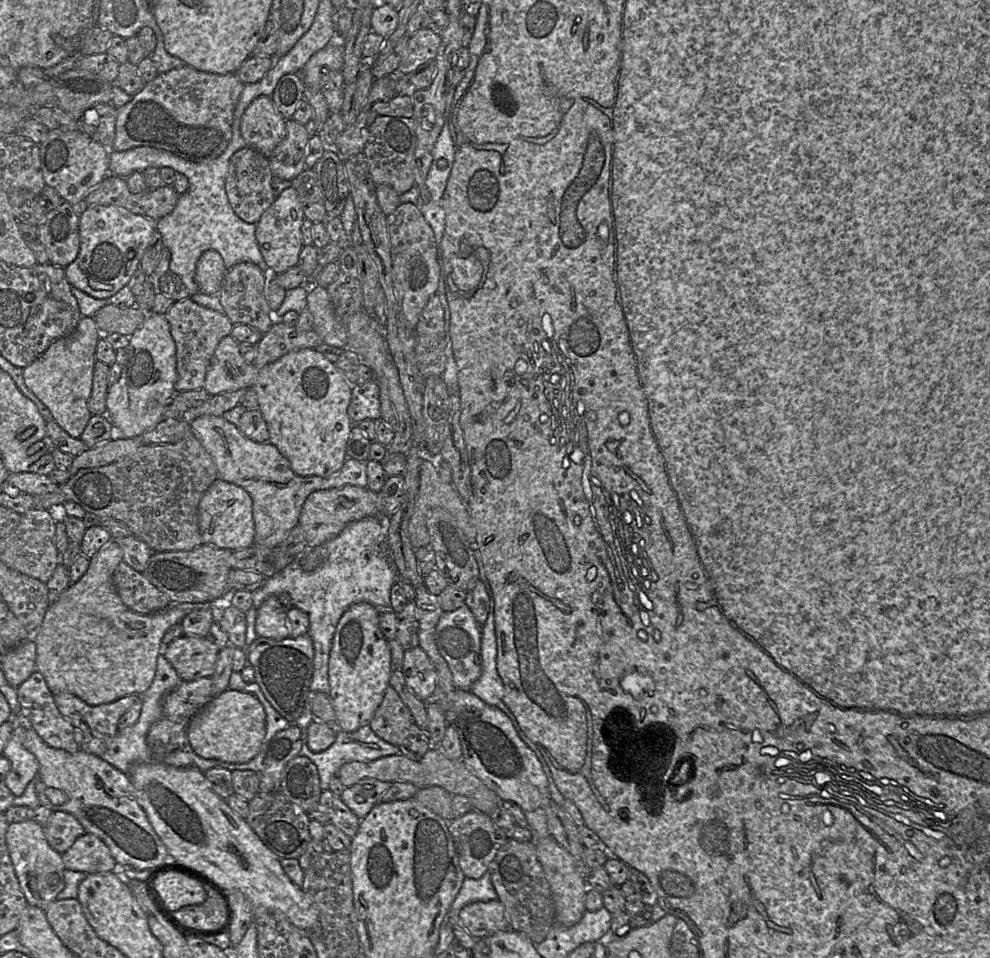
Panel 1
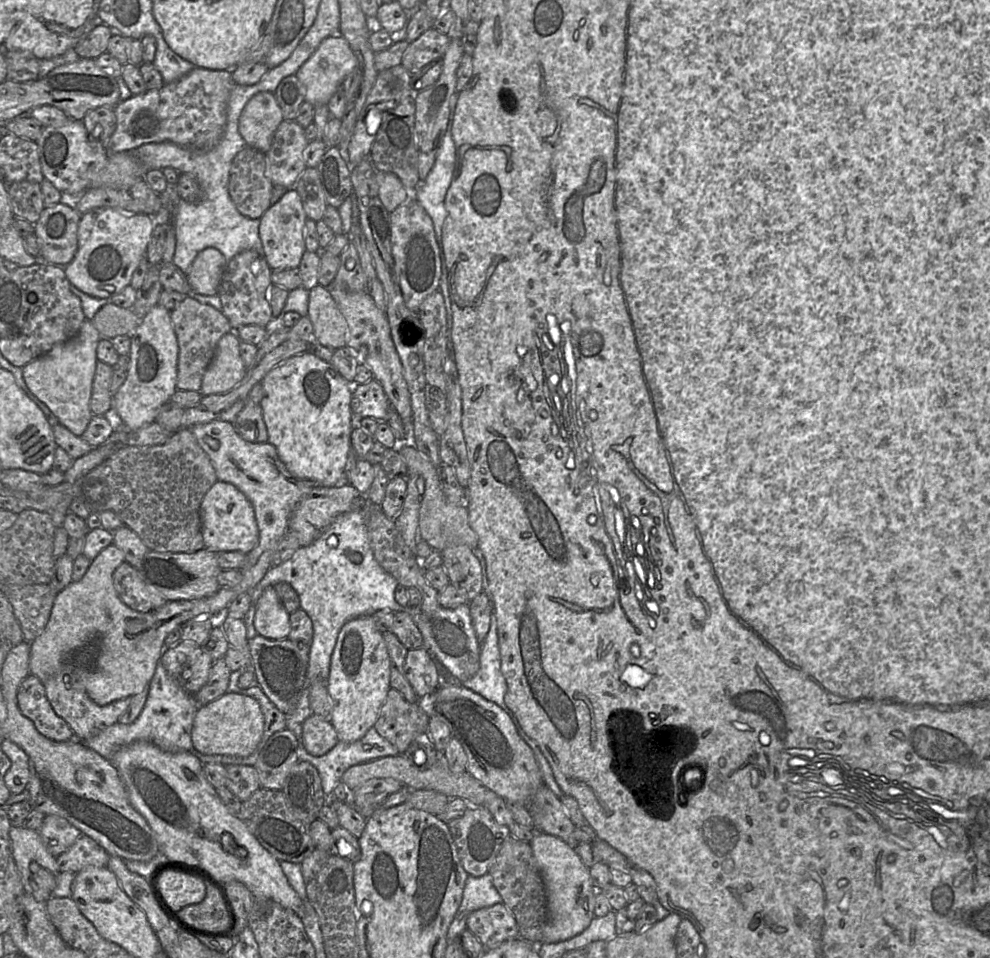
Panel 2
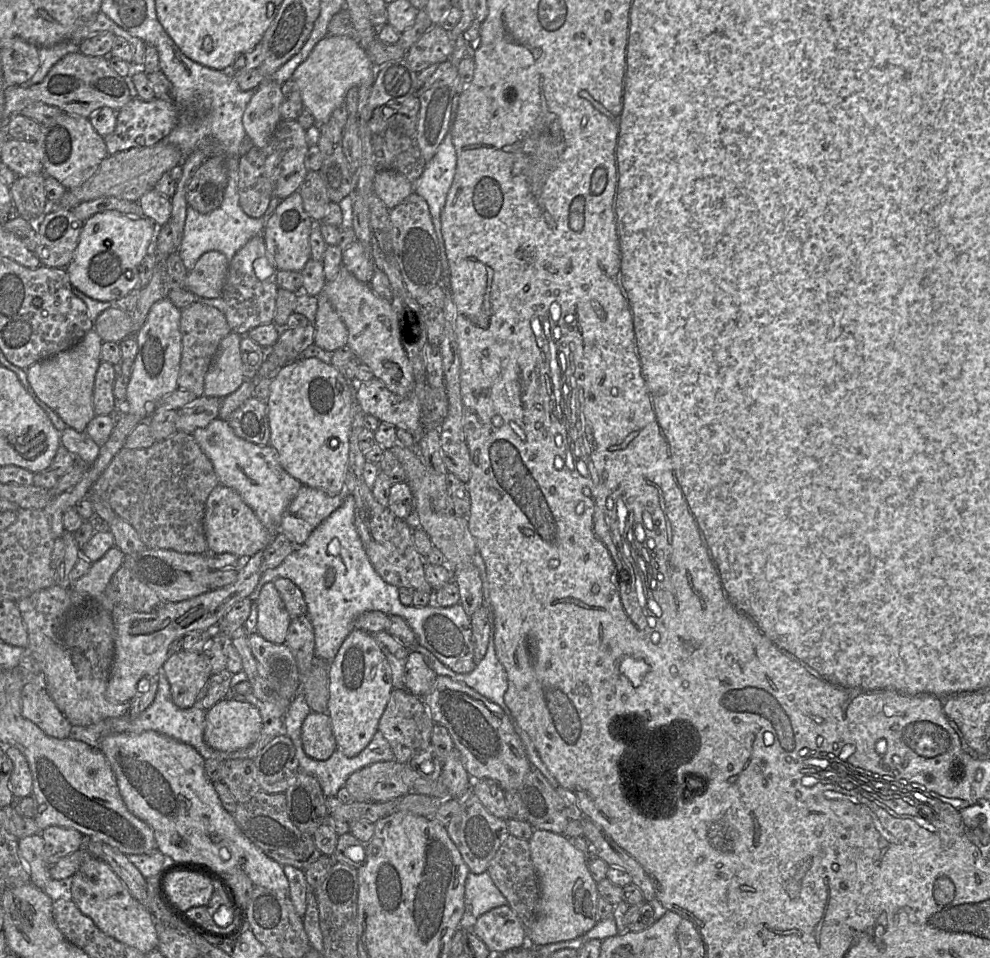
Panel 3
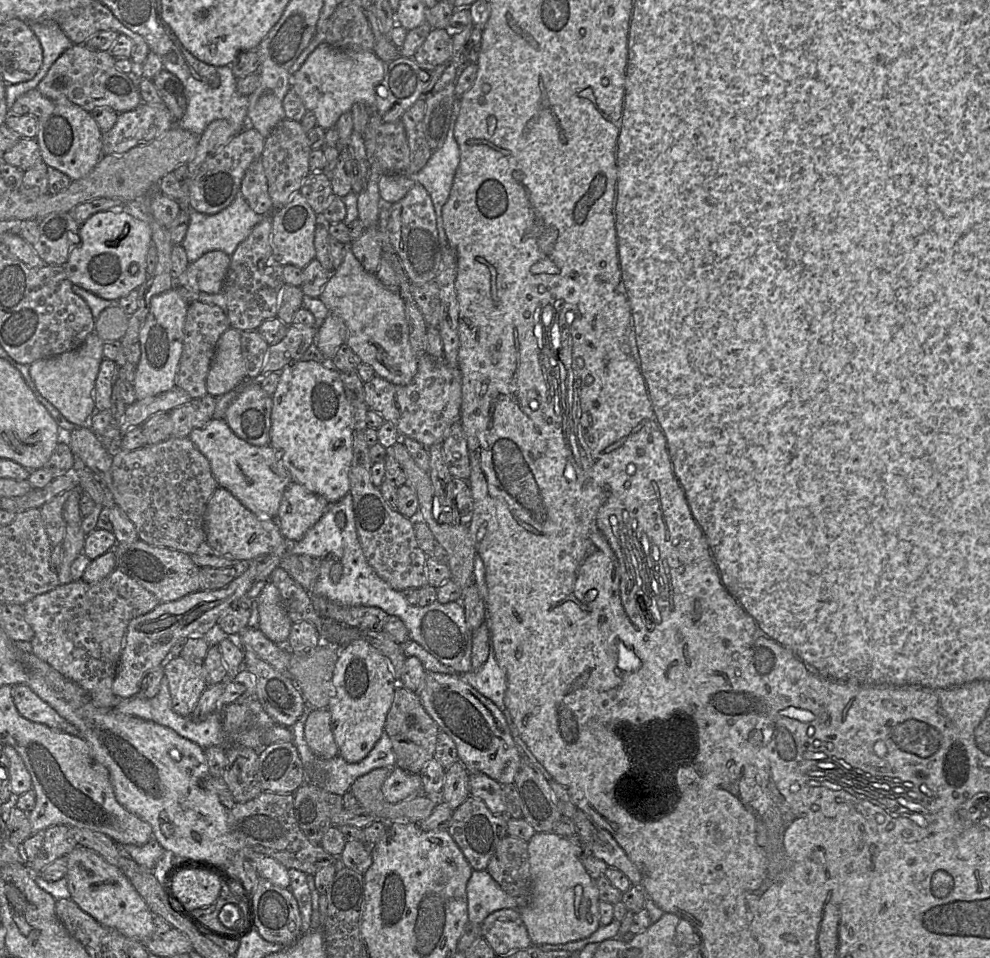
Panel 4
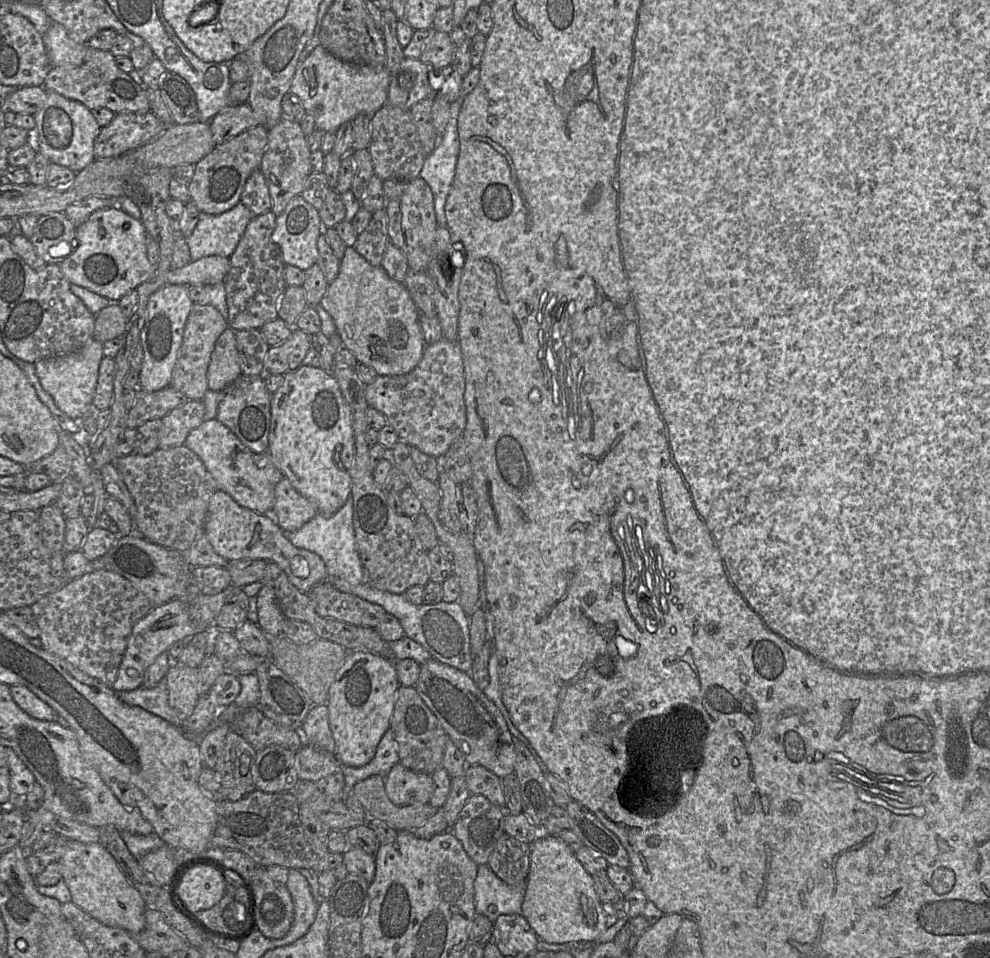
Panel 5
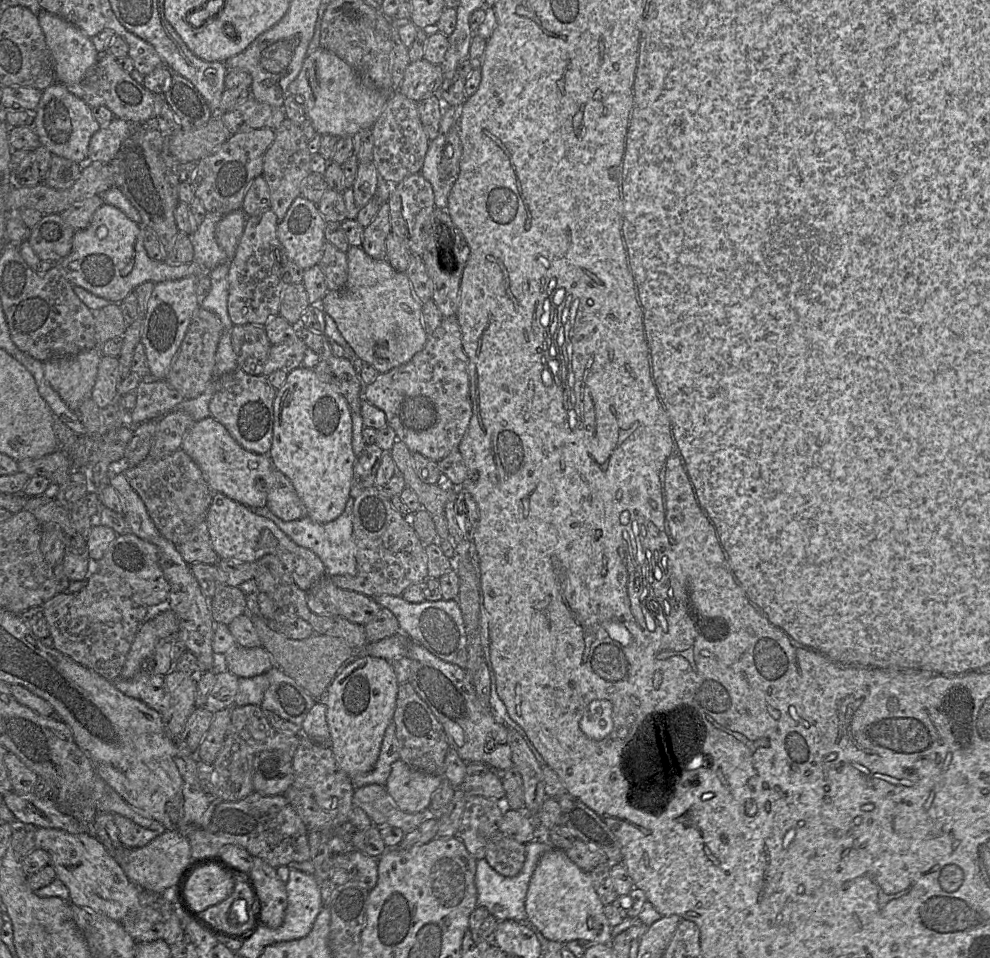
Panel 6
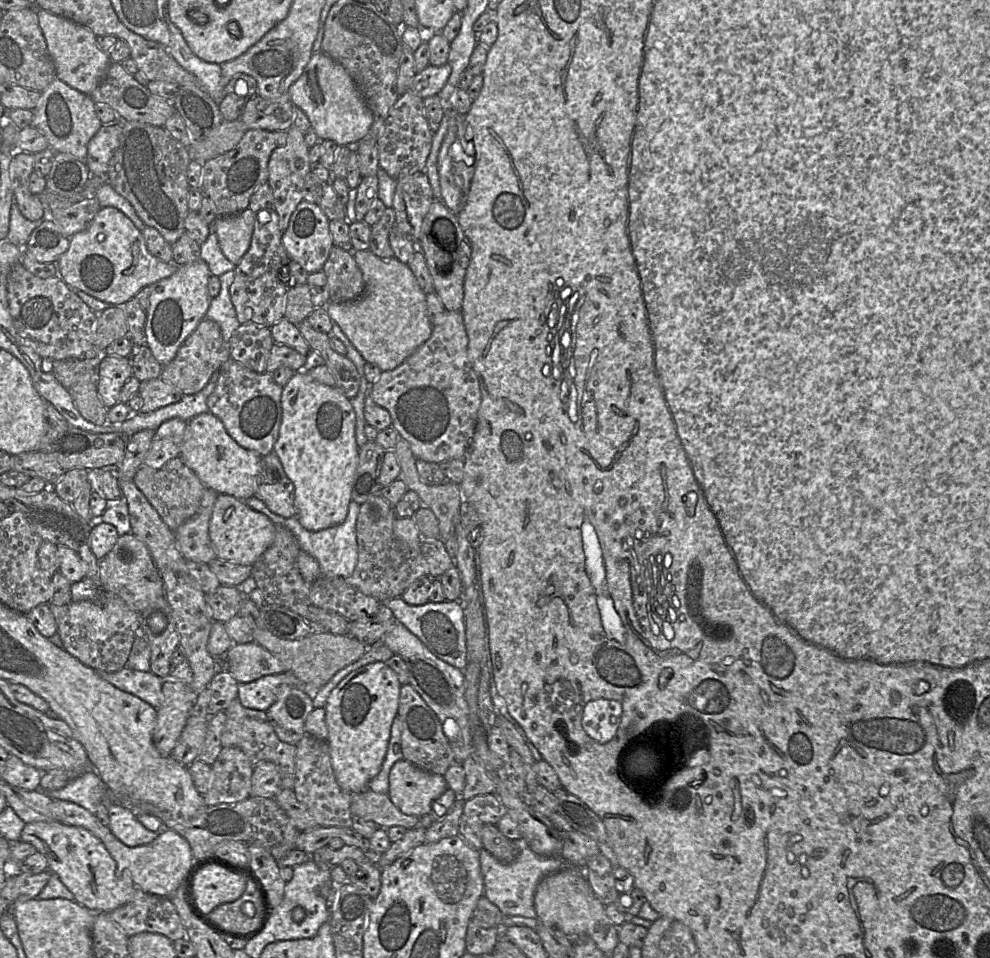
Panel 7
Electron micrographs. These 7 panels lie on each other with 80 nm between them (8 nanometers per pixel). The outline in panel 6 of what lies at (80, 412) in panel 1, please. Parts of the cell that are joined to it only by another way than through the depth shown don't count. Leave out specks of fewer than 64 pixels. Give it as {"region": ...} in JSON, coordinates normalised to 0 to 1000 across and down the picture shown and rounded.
{"region":[[[98,361],[74,372],[53,374],[43,378],[45,396],[72,428],[77,430],[92,414],[103,372],[102,361]]]}

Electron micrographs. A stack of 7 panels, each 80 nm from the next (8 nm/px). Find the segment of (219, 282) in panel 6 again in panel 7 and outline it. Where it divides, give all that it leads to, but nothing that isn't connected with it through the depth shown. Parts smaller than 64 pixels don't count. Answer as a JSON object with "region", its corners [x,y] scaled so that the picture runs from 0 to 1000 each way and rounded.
{"region":[[[230,283],[221,288],[223,302],[221,307],[213,313],[208,331],[217,335],[224,347],[228,358],[236,346],[243,339],[232,310],[232,299],[236,292],[236,283]]]}

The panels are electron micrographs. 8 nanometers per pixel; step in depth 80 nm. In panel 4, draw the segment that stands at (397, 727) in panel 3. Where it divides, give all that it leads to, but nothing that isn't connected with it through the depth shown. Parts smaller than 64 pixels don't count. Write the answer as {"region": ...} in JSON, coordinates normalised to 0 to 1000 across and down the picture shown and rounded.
{"region":[[[401,715],[397,732],[390,748],[388,764],[396,775],[400,800],[416,808],[423,808],[428,799],[438,791],[443,758],[428,740],[421,723]]]}

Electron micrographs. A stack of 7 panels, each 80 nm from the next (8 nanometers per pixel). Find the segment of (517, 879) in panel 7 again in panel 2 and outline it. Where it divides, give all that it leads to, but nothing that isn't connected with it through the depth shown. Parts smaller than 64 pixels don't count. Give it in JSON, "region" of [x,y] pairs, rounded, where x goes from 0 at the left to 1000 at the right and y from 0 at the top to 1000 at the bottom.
{"region":[[[494,911],[485,915],[474,913],[470,921],[466,944],[453,970],[452,981],[459,981],[472,970],[472,958],[475,953],[507,942]]]}

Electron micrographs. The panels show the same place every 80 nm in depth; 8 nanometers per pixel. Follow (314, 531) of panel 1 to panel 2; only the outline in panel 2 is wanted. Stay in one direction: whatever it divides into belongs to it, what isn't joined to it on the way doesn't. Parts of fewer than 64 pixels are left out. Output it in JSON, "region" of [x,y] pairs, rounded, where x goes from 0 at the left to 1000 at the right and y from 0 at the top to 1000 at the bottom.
{"region":[[[354,505],[321,507],[308,515],[298,528],[291,546],[304,571],[312,570],[343,537],[357,530],[365,518]]]}

